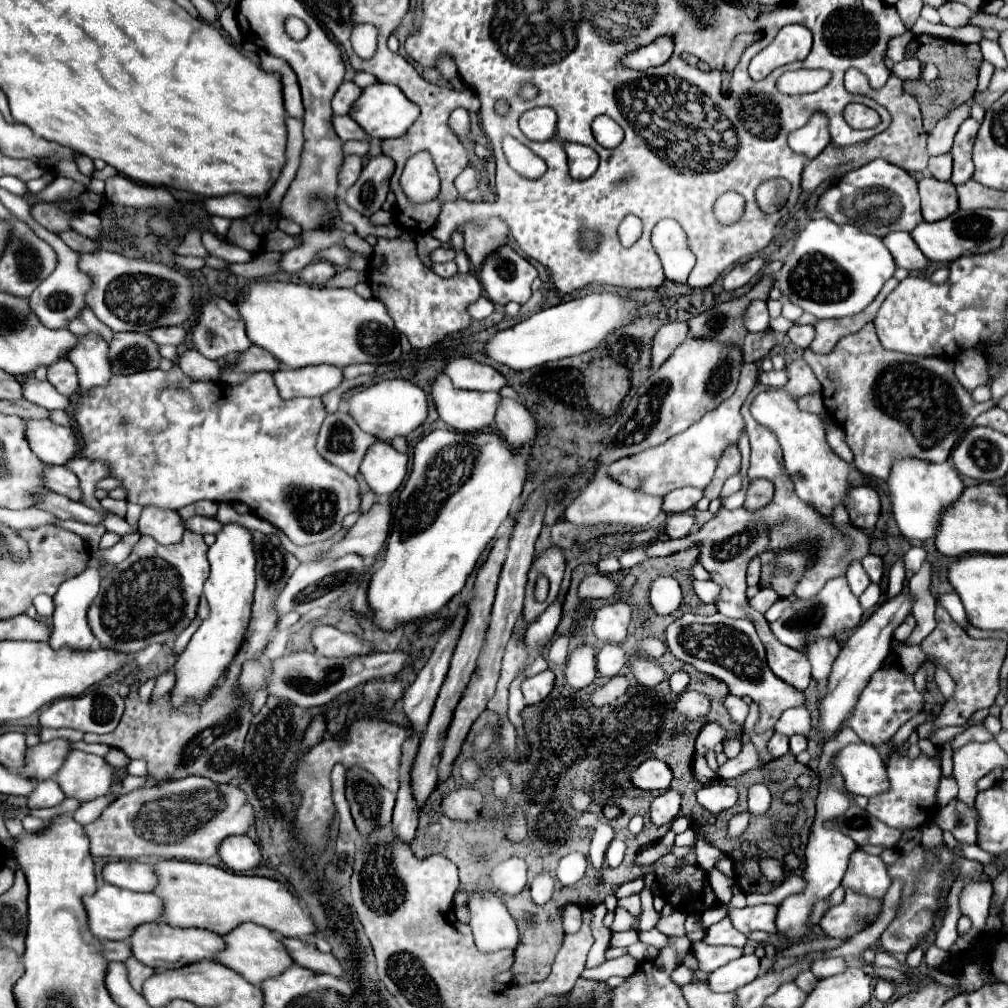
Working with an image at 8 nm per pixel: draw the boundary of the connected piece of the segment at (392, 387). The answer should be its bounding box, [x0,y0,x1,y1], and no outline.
[347,380,427,442]

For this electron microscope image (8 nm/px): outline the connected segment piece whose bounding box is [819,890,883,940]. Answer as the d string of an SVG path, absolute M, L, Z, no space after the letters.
M853 890L845 892L841 904L833 906L819 922L819 926L833 938L851 938L861 932L869 920L875 920L881 910L881 898L871 898L865 894L857 894Z

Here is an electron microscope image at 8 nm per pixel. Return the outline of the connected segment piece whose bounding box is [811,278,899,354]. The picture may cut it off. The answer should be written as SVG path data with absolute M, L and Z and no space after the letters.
M891 278L883 290L879 292L879 296L875 298L875 302L871 304L871 308L865 308L859 316L851 316L851 318L843 318L843 320L817 320L813 324L815 328L815 340L811 342L811 350L819 352L819 354L827 354L831 352L831 348L837 344L837 340L841 336L859 332L867 322L871 322L877 314L877 310L881 308L883 300L889 296L889 292L899 284L897 278Z

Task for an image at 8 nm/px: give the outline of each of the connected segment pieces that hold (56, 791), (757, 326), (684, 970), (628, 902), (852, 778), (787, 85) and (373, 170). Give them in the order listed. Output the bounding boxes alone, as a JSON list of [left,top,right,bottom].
[[27,780,65,808],[747,300,769,332],[671,966,693,986],[617,894,641,918],[835,744,887,796],[777,69,831,96],[345,154,395,216]]

